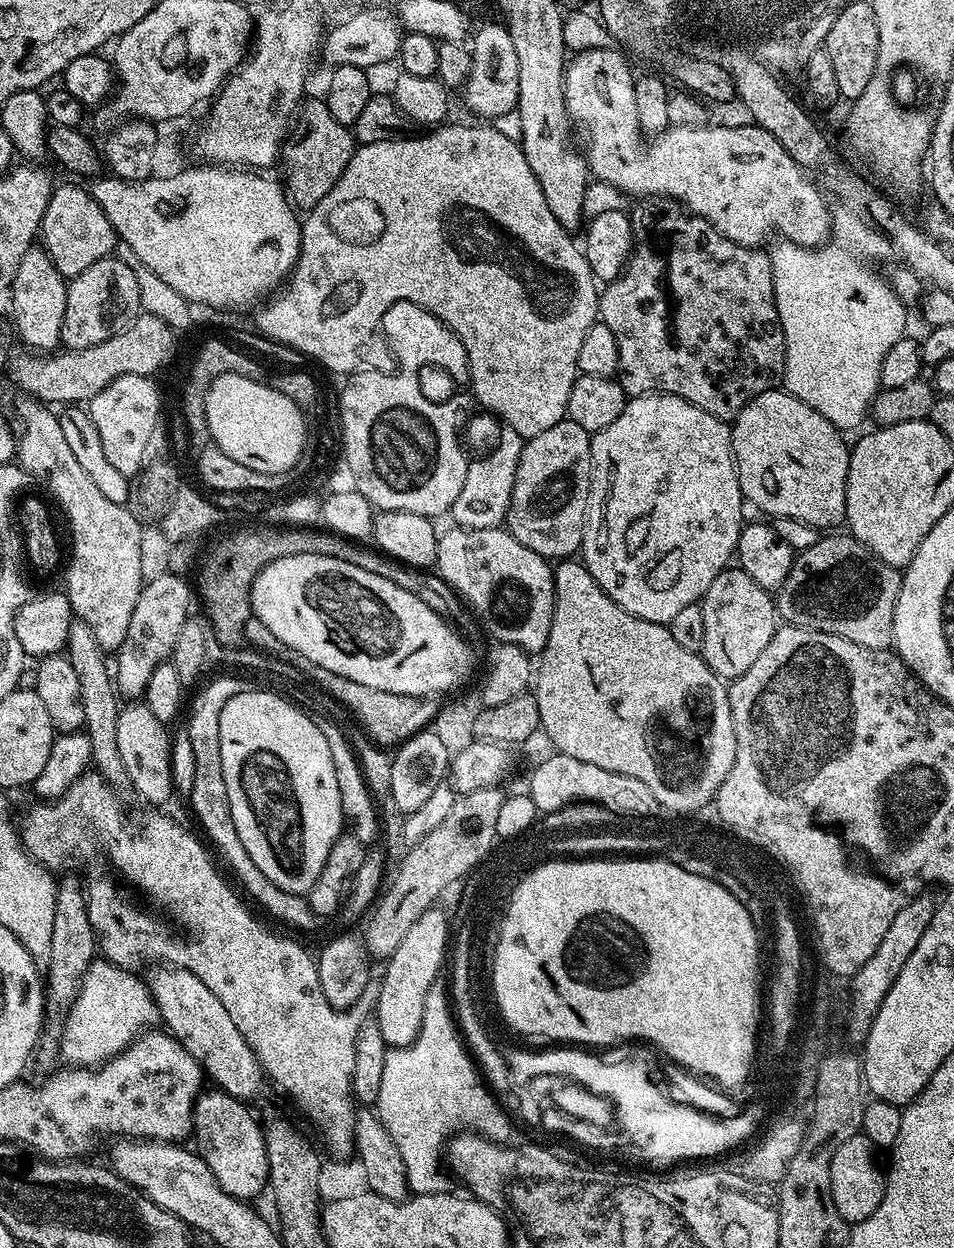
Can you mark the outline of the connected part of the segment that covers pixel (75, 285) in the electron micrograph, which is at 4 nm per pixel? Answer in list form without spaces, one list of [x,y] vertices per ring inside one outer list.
[[[115,255],[102,258],[82,270],[82,274],[67,281],[66,314],[62,314],[61,345],[67,351],[86,350],[86,346],[98,346],[106,338],[114,338],[128,327],[142,311],[140,305],[140,280],[136,272],[124,260]]]

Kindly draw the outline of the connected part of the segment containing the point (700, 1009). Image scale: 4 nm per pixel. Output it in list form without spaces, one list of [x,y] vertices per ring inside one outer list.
[[[552,858],[547,862],[540,862],[535,865],[527,874],[521,875],[515,888],[512,889],[511,896],[506,901],[506,907],[502,912],[502,919],[499,925],[498,938],[495,944],[495,952],[491,960],[491,992],[496,999],[496,1006],[499,1015],[516,1032],[521,1032],[525,1038],[533,1036],[543,1036],[552,1042],[567,1042],[572,1046],[579,1046],[583,1040],[605,1040],[607,1044],[615,1044],[618,1040],[632,1040],[635,1032],[640,1032],[640,1037],[652,1036],[652,1040],[660,1040],[664,1044],[664,1050],[670,1058],[675,1061],[683,1061],[683,1064],[690,1066],[692,1072],[710,1074],[714,1082],[722,1082],[732,1089],[739,1089],[739,1084],[744,1084],[748,1080],[748,1075],[752,1072],[752,1059],[756,1056],[756,1019],[760,1016],[760,940],[756,924],[751,920],[746,907],[730,893],[729,890],[716,880],[710,877],[700,877],[692,874],[688,870],[682,869],[672,863],[671,859],[664,860],[644,860],[648,858],[638,858],[642,860],[620,860],[624,858]]]

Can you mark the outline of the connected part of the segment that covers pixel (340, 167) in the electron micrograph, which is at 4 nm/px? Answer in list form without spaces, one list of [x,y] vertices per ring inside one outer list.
[[[323,99],[307,100],[299,105],[300,117],[296,120],[296,129],[293,132],[291,129],[282,145],[286,195],[293,209],[304,214],[311,212],[318,202],[322,202],[322,198],[326,198],[326,194],[330,194],[330,190],[334,190],[334,182],[342,178],[358,147],[353,129],[338,122]]]

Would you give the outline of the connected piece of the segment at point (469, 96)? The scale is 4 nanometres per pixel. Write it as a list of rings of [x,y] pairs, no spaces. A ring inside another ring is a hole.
[[[503,23],[486,24],[474,32],[470,40],[472,61],[470,62],[470,74],[466,78],[462,89],[464,104],[473,112],[473,117],[484,122],[493,122],[502,114],[516,110],[518,102],[518,54],[514,51],[514,38],[510,38],[507,27]]]

